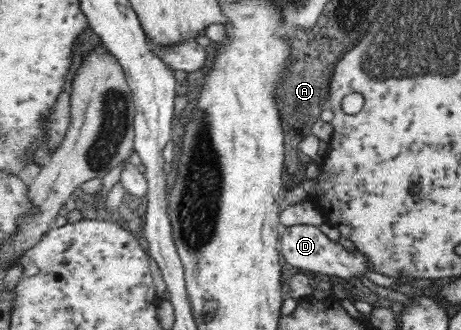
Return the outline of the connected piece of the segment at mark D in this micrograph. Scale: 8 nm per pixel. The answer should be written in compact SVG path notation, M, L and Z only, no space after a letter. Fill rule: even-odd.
M298 224L286 227L279 241L280 252L282 250L284 260L290 266L295 266L310 275L318 273L320 276L327 276L330 279L336 277L346 279L362 277L362 272L369 269L362 253L357 250L354 253L346 252L339 243L334 243L322 233L319 226Z

